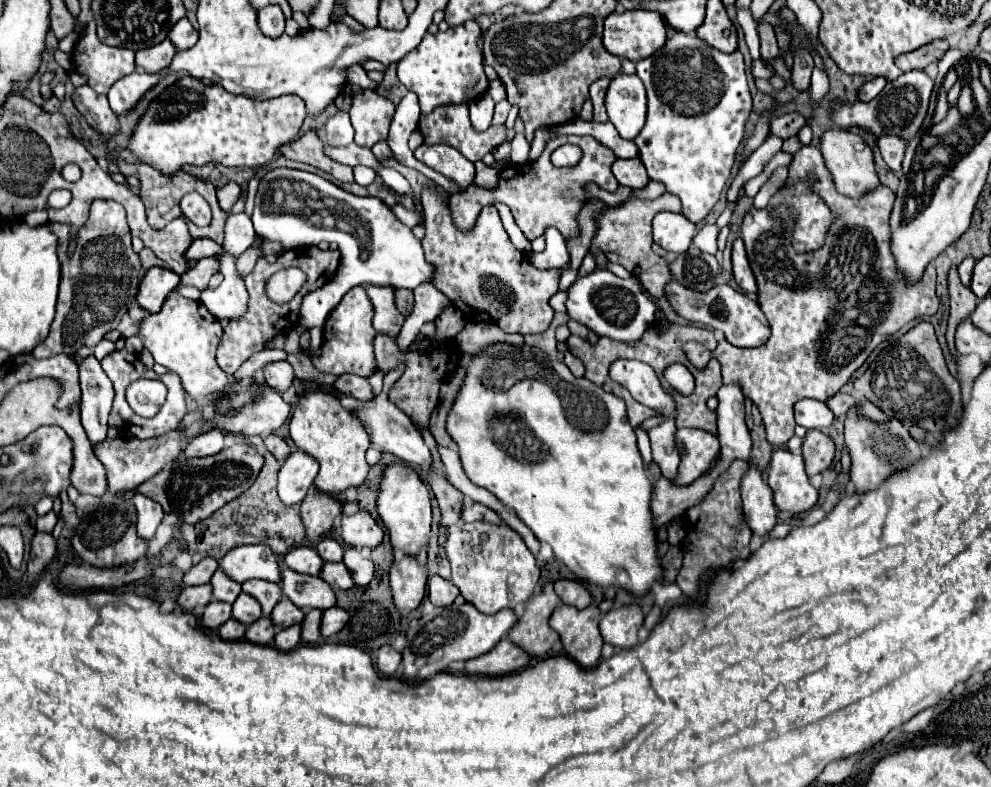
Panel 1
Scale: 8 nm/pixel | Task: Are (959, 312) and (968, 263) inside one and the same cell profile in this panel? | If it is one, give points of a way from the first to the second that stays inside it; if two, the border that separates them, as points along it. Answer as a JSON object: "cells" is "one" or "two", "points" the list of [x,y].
{"cells":"two","points":[[958,267],[958,273],[961,282],[967,288],[970,288]]}

